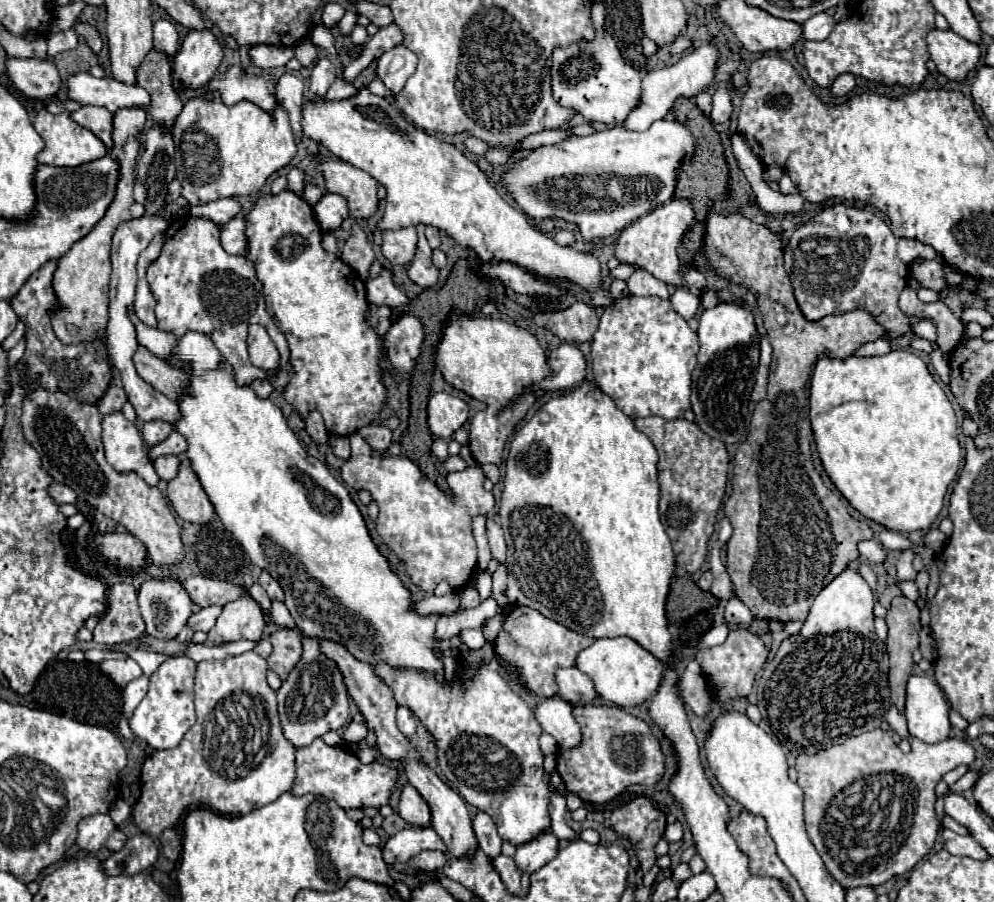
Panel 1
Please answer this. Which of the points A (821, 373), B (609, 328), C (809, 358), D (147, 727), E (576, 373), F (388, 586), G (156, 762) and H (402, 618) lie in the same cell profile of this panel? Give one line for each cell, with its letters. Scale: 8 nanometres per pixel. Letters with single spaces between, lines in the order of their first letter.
A
B
C
D
E
F H
G

